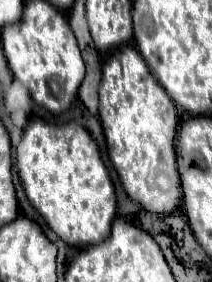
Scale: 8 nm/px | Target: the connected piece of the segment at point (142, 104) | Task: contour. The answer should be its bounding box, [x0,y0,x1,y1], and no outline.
[99,46,181,214]

